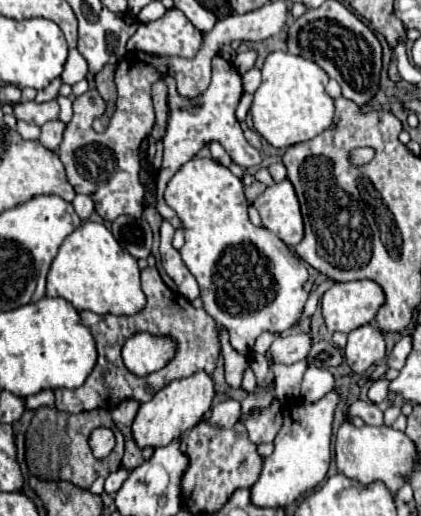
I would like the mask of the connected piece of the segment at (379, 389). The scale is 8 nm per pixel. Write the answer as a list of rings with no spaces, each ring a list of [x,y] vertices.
[[[375,381],[375,383],[371,383],[371,387],[369,387],[369,401],[381,403],[387,397],[387,393],[389,393],[387,385],[389,385],[389,381]]]

